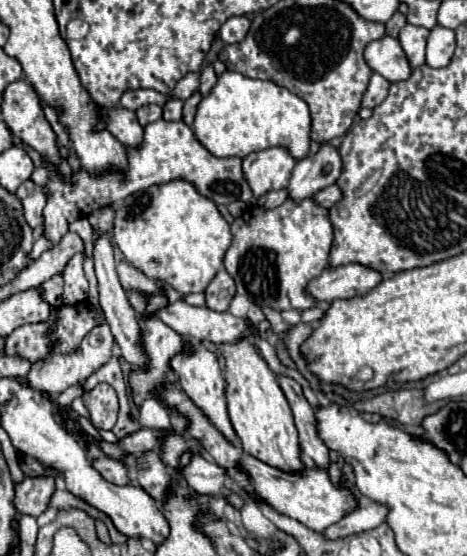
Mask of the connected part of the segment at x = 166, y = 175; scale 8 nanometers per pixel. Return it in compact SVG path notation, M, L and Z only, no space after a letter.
M158 119L144 127L144 141L140 149L128 149L128 171L126 173L110 173L100 179L94 179L86 171L78 171L72 177L72 183L66 183L56 173L54 165L46 163L46 167L36 167L32 177L36 185L46 185L50 189L48 203L42 211L44 223L42 231L52 241L58 243L66 233L68 225L78 217L90 215L94 209L104 205L114 205L124 201L130 193L148 189L150 185L162 185L174 179L186 179L198 187L202 195L212 199L218 205L228 205L232 201L244 201L248 205L256 205L256 197L248 187L244 173L242 173L242 159L240 157L224 157L218 159L210 151L206 151L198 139L194 137L192 129L184 121L164 121Z

